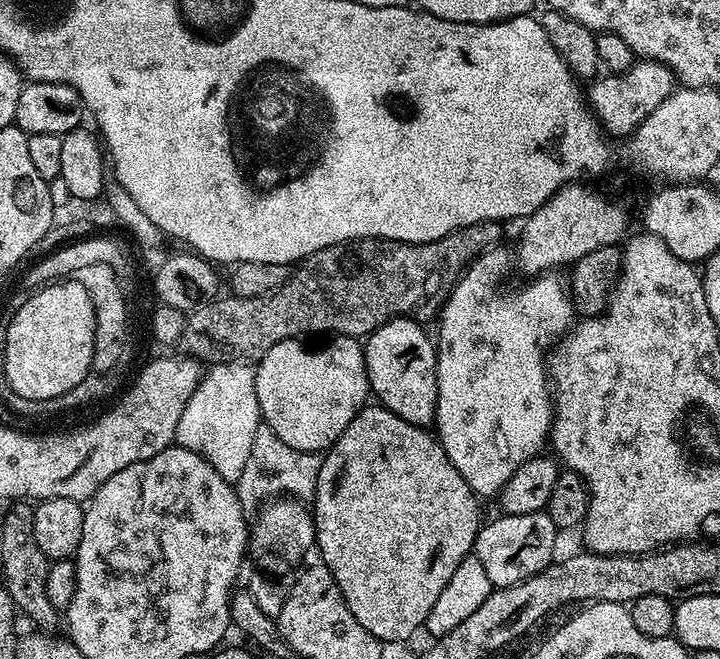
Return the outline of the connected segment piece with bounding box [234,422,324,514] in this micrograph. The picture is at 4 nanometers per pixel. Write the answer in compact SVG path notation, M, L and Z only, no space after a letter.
M261 422L255 431L245 469L242 470L241 477L234 486L239 504L246 514L250 514L268 500L285 494L302 502L313 501L323 461L323 453L294 450L293 447L287 446L286 442L282 442L282 438L278 438L268 424Z

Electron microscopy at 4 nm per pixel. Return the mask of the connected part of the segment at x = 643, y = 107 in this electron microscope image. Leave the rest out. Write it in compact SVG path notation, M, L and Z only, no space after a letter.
M637 59L625 72L604 74L593 79L586 88L586 100L592 109L593 117L600 121L600 127L605 133L613 137L627 137L648 115L658 109L666 98L670 98L673 91L674 77L666 66L653 60Z

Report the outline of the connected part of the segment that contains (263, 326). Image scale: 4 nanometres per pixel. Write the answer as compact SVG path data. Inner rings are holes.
M485 222L459 228L456 232L425 244L371 239L348 240L345 244L323 248L303 261L281 288L275 288L262 298L238 298L225 294L192 309L184 322L183 351L209 365L259 362L278 342L299 337L299 332L332 332L328 334L333 337L364 338L383 326L387 320L396 320L399 316L421 322L435 321L440 309L444 307L444 300L465 268L483 252L501 243L500 228L499 223Z

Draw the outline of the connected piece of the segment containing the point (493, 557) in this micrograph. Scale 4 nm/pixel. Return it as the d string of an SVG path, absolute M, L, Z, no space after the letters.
M547 511L535 512L534 514L518 514L517 516L500 514L497 517L497 520L492 520L489 524L487 521L481 527L480 533L476 535L476 547L474 549L474 555L478 558L478 562L482 562L482 566L493 586L505 588L511 584L517 584L534 574L538 574L543 568L553 563L554 555L552 556L552 551L556 548L558 529L554 526L554 522L548 516Z

